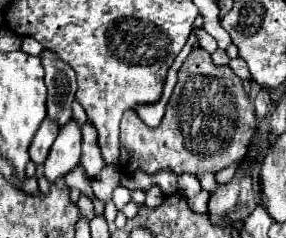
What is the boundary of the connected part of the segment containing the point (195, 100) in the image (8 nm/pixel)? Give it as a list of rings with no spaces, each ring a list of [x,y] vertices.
[[[196,48],[178,72],[178,84],[160,126],[148,128],[138,120],[134,110],[122,116],[120,168],[124,172],[142,170],[146,174],[156,174],[160,170],[172,170],[174,174],[216,174],[244,158],[256,128],[254,104],[246,96],[242,80],[228,66],[214,66],[210,54]]]

